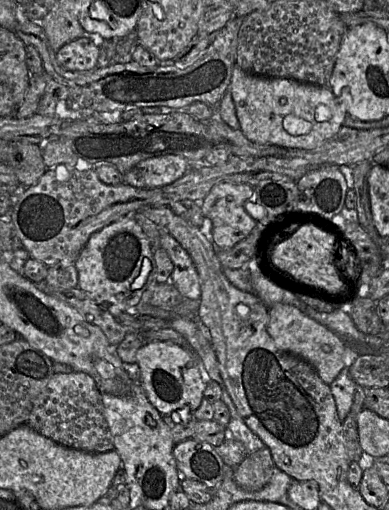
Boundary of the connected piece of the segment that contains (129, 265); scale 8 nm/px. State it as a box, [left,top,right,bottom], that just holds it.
[75,216,154,316]

